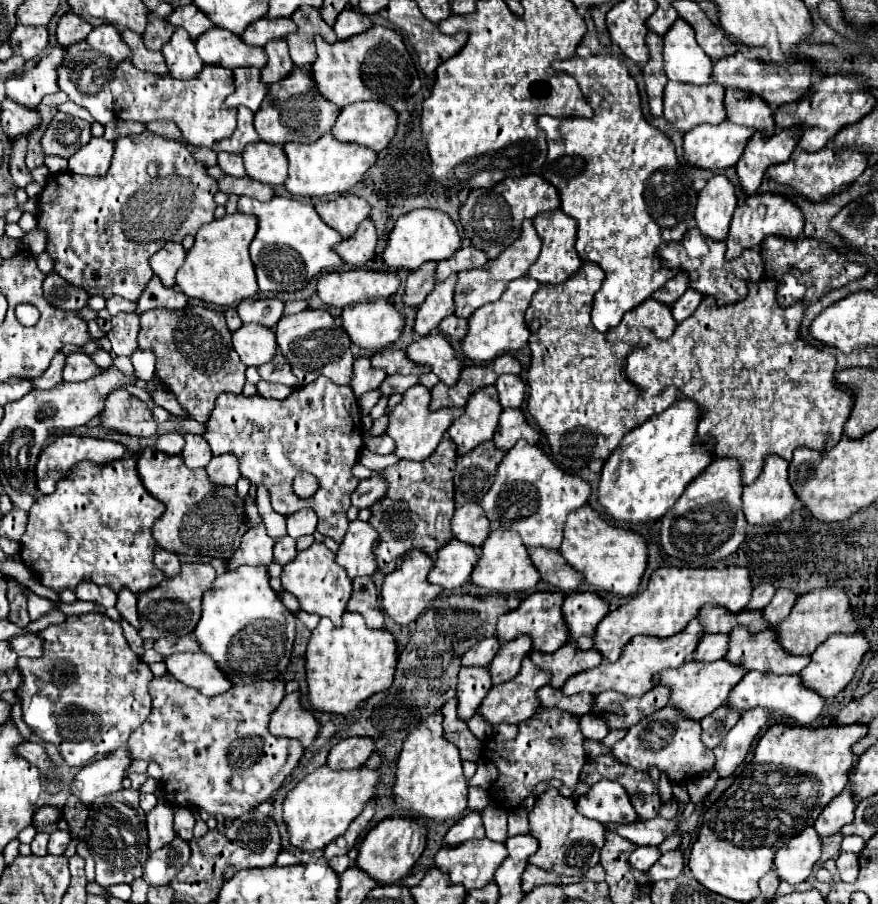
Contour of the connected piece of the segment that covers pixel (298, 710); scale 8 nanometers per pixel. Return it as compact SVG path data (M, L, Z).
M290 693L280 701L278 709L274 709L274 713L270 713L268 729L270 729L270 733L274 733L274 737L298 739L302 743L302 747L306 749L318 733L318 723L314 719L314 715L302 707L300 695Z

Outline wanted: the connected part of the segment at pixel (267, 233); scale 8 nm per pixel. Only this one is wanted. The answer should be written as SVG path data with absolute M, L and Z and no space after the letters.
M240 197L238 213L250 213L258 219L258 231L250 245L250 259L256 269L260 291L298 291L308 281L324 271L338 271L342 259L332 251L332 247L342 241L340 233L328 227L312 203L274 197L268 203L260 203L250 197Z

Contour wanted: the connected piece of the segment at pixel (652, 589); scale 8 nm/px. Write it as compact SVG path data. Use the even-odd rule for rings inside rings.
M660 567L650 575L648 587L632 597L622 607L610 611L594 631L594 649L604 657L604 661L614 663L622 647L636 635L650 635L650 637L672 637L680 633L698 613L700 607L714 603L730 613L742 611L750 601L750 575L744 567L724 567L724 569L676 569L676 567Z

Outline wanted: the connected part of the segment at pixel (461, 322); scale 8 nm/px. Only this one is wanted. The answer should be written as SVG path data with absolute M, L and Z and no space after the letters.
M454 315L446 317L442 323L440 323L440 333L448 339L454 339L454 341L460 341L464 335L466 335L466 329L468 329L468 321L466 319L458 319Z

